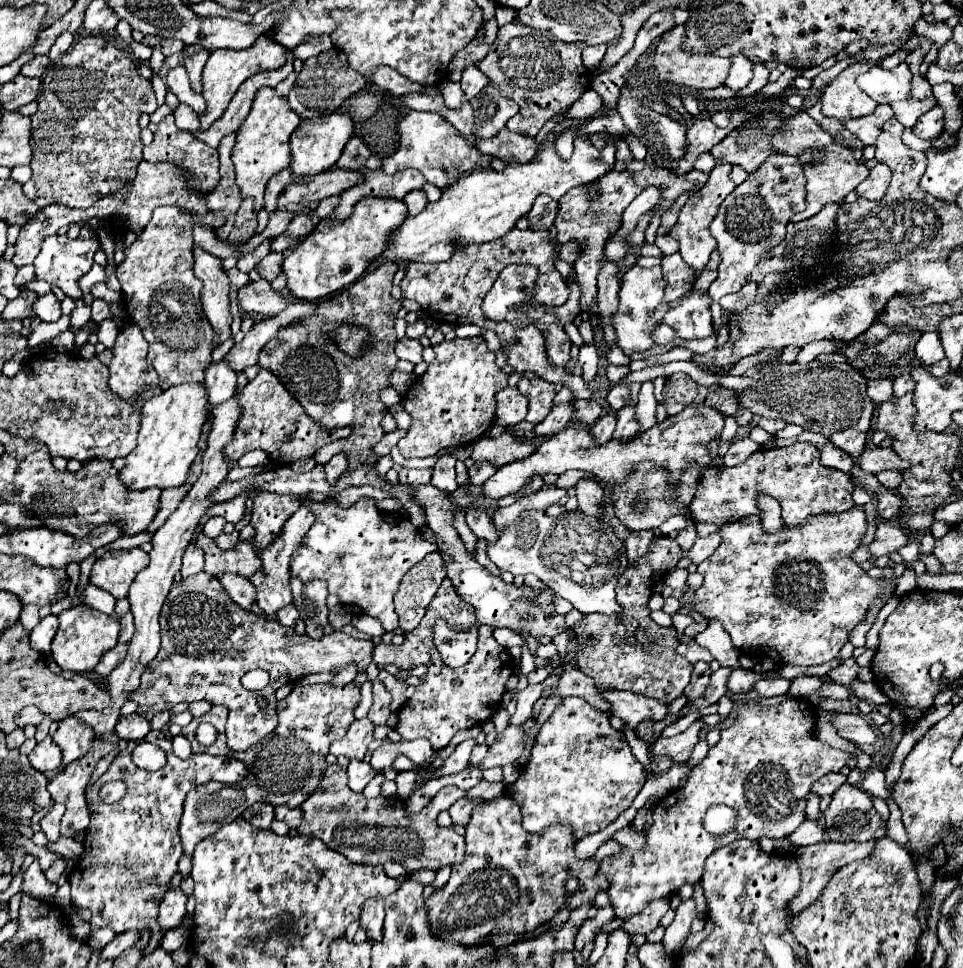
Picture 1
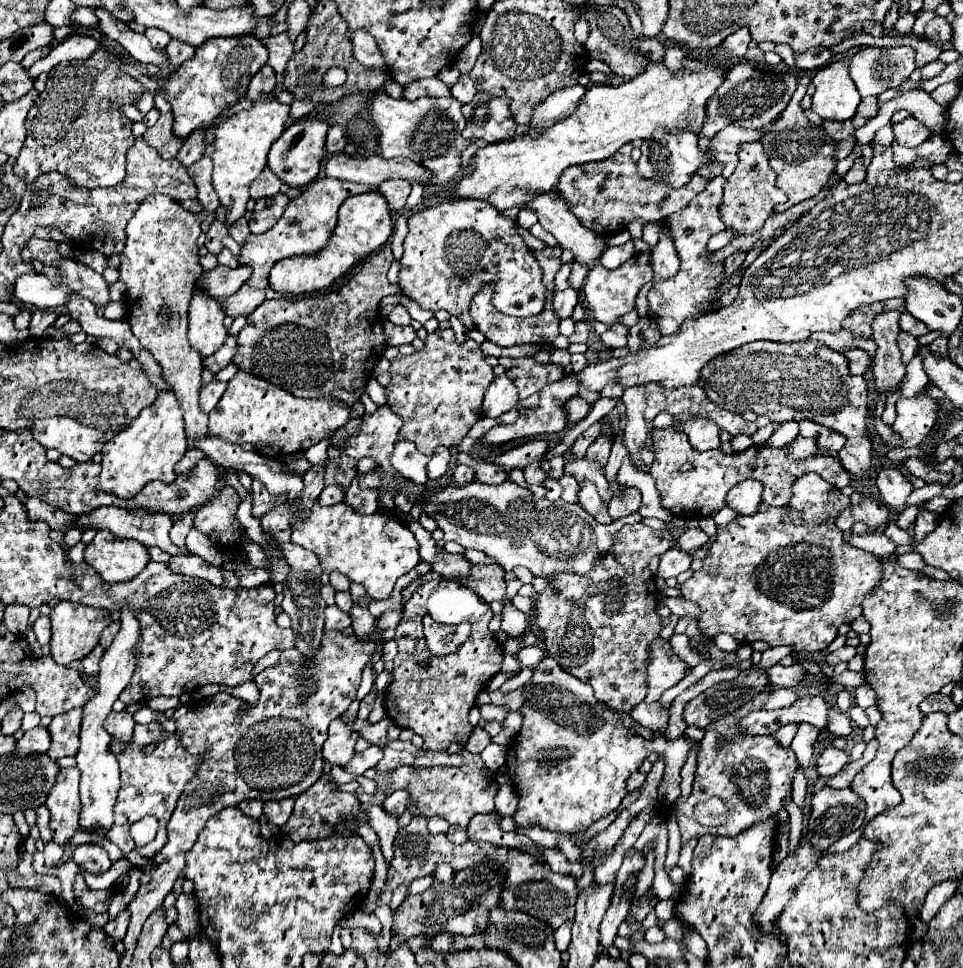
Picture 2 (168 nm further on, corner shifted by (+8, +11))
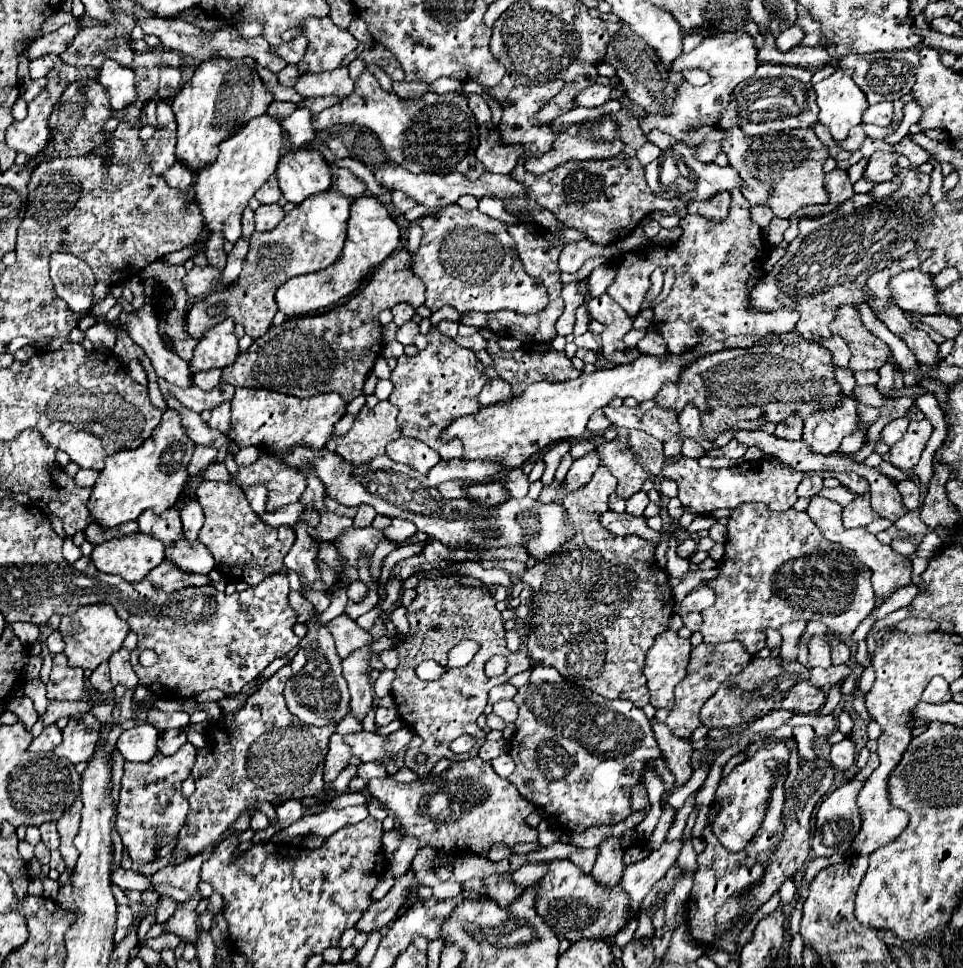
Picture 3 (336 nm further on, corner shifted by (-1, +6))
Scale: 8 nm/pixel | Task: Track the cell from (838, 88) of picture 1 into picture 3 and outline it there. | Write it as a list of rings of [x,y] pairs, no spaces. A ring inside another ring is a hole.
[[[835,70],[813,88],[817,92],[819,122],[829,128],[833,140],[845,140],[849,130],[861,124],[863,110],[869,106],[863,90],[853,82],[851,70]]]

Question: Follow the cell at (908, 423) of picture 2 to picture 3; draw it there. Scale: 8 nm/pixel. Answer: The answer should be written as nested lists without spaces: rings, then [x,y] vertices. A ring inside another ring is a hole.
[[[923,418],[919,422],[911,422],[905,436],[891,446],[889,462],[893,466],[909,472],[919,462],[919,456],[925,450],[925,444],[927,444],[931,432],[933,432],[933,424],[927,418]]]

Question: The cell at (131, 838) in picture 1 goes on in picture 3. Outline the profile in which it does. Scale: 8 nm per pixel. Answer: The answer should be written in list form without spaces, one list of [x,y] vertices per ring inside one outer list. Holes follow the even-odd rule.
[[[187,742],[173,756],[163,756],[157,752],[155,758],[151,758],[149,762],[125,762],[115,830],[119,832],[123,846],[131,856],[133,871],[138,871],[141,866],[151,862],[155,858],[157,848],[167,846],[183,828],[189,812],[189,802],[187,798],[183,798],[181,784],[191,774],[195,754],[197,748],[191,742]],[[159,830],[163,830],[163,836],[159,836],[157,840],[155,834],[159,834]]]

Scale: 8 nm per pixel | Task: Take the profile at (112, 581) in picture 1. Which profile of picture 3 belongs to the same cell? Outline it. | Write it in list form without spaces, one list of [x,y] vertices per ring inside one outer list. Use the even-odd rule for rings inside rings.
[[[141,532],[97,544],[91,554],[91,560],[99,572],[117,574],[127,582],[143,580],[163,562],[163,558],[163,544]]]

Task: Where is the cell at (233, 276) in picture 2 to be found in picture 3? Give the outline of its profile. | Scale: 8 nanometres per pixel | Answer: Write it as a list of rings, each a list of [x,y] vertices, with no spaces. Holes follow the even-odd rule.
[[[193,266],[185,274],[183,284],[185,284],[185,290],[187,290],[189,296],[203,296],[203,294],[209,294],[215,288],[219,288],[221,292],[227,292],[227,290],[231,290],[231,286],[235,286],[235,282],[223,284],[221,270],[215,270],[213,266],[205,266],[205,268]]]

